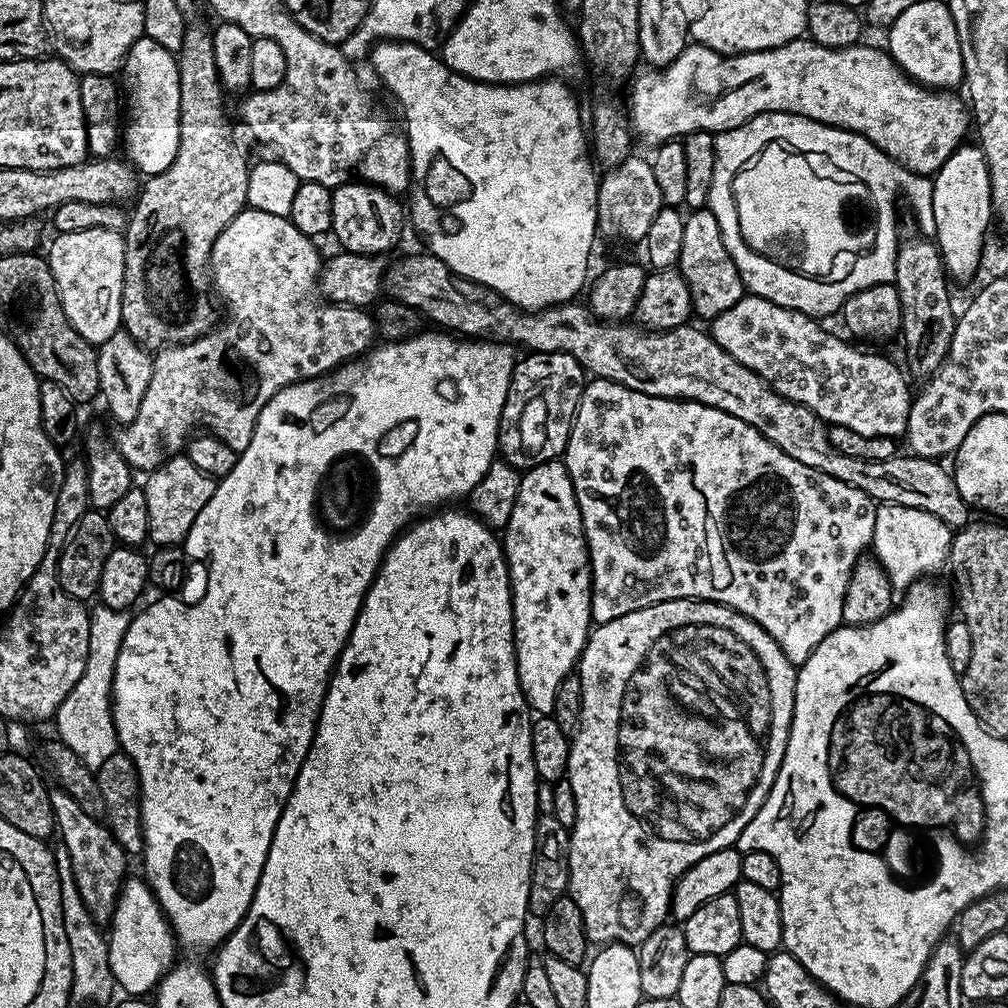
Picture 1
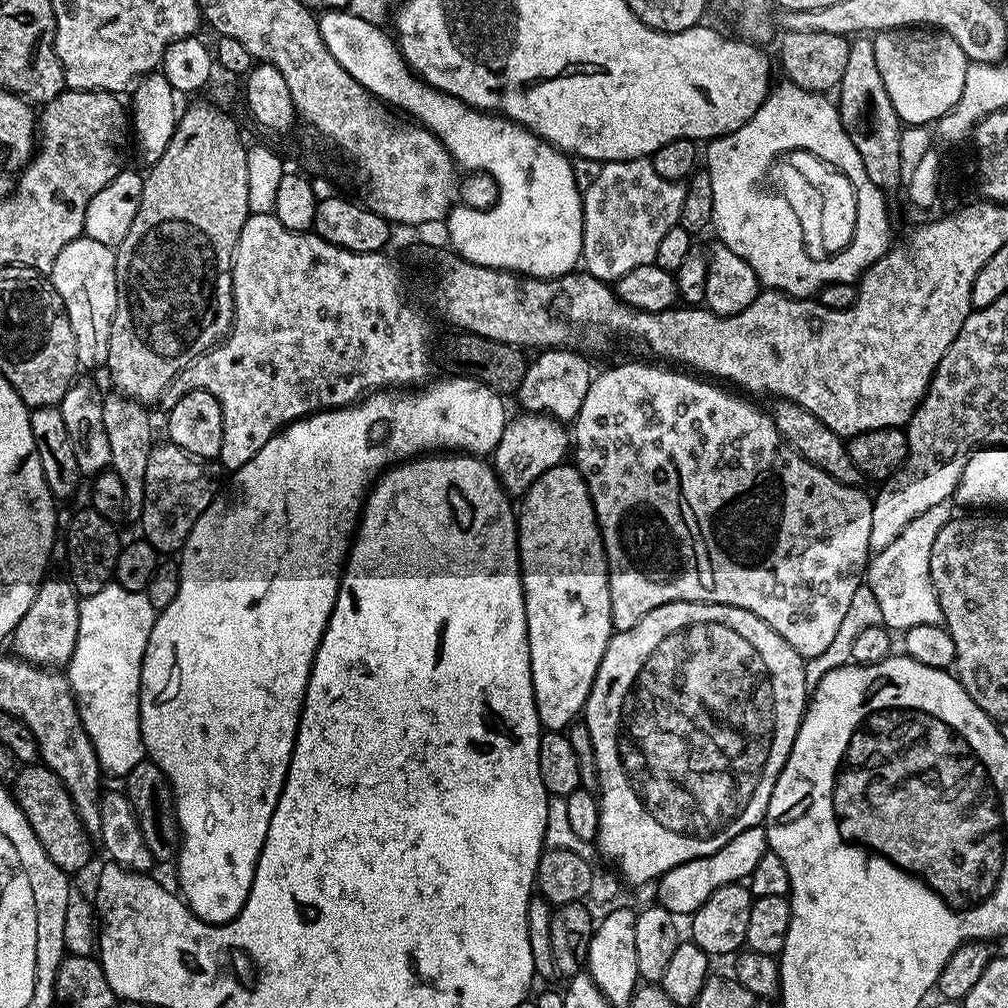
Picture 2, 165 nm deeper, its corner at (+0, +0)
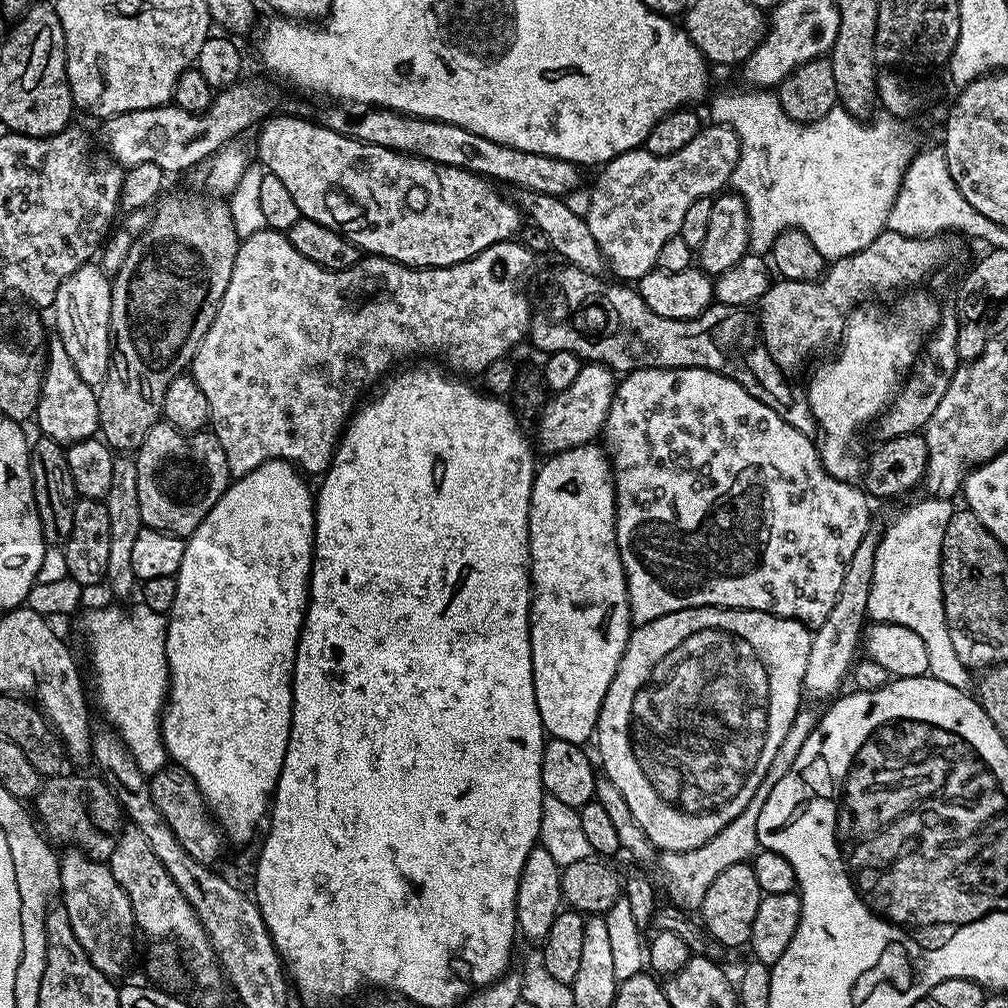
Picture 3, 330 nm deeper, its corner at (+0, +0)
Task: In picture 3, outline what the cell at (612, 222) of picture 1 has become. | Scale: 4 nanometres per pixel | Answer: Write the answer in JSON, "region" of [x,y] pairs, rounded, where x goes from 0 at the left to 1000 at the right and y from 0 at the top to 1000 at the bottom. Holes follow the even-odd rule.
{"region":[[[703,122],[695,126],[694,131],[677,149],[664,155],[645,153],[642,146],[636,145],[628,151],[611,155],[598,164],[595,176],[587,187],[587,195],[583,198],[581,217],[593,248],[597,248],[602,265],[607,266],[608,275],[619,280],[634,280],[640,272],[651,265],[653,248],[657,243],[672,233],[677,224],[677,216],[686,202],[692,196],[709,195],[723,186],[728,165],[732,165],[734,156],[734,138],[727,127],[720,123]]]}

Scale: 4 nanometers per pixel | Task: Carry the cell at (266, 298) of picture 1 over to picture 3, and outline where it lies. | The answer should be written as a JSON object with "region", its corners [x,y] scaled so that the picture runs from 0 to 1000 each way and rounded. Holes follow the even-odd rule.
{"region":[[[261,226],[256,228],[256,232],[248,232],[241,235],[238,239],[238,247],[232,256],[232,268],[228,272],[228,284],[224,284],[224,292],[220,292],[220,300],[216,304],[216,312],[212,312],[212,319],[208,319],[208,327],[204,327],[204,335],[200,335],[200,343],[196,343],[196,351],[190,356],[188,362],[188,372],[192,375],[192,379],[196,379],[196,384],[200,386],[200,391],[204,391],[204,399],[208,399],[208,411],[210,416],[208,418],[208,428],[211,433],[216,435],[216,438],[220,442],[220,446],[224,446],[224,458],[226,459],[226,467],[231,473],[237,474],[248,470],[250,466],[268,458],[269,456],[285,456],[288,460],[293,460],[298,465],[299,469],[305,470],[307,473],[313,474],[320,473],[324,468],[325,463],[329,461],[330,455],[333,451],[333,446],[337,438],[337,434],[341,431],[341,426],[346,420],[347,414],[350,412],[351,406],[354,404],[355,398],[353,393],[360,391],[364,385],[372,386],[396,362],[398,359],[405,359],[408,353],[417,353],[413,355],[433,355],[429,353],[438,353],[441,357],[439,360],[443,362],[449,370],[452,369],[472,369],[472,371],[479,371],[486,363],[486,359],[491,357],[499,357],[505,352],[504,349],[516,336],[523,334],[526,329],[526,322],[528,319],[528,311],[530,309],[529,303],[524,302],[524,294],[520,291],[520,277],[524,274],[524,269],[528,266],[528,250],[520,242],[515,242],[515,237],[509,236],[506,238],[499,238],[490,244],[486,244],[482,248],[478,248],[478,252],[474,252],[470,256],[466,256],[462,260],[454,260],[450,264],[438,264],[438,266],[409,266],[406,262],[396,262],[394,258],[385,258],[381,254],[365,254],[358,256],[351,264],[347,264],[338,270],[328,270],[319,264],[315,264],[312,260],[308,260],[308,256],[303,256],[302,253],[296,252],[296,248],[292,248],[292,244],[288,244],[285,233],[281,230],[274,230],[270,226]]]}

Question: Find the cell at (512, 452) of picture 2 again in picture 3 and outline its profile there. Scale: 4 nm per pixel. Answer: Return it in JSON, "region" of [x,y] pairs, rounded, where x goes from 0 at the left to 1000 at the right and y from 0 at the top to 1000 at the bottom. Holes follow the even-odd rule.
{"region":[[[594,359],[576,360],[573,375],[562,387],[551,390],[536,408],[531,422],[532,433],[541,449],[551,450],[586,440],[598,430],[599,420],[605,411],[605,399],[611,390],[612,370]]]}

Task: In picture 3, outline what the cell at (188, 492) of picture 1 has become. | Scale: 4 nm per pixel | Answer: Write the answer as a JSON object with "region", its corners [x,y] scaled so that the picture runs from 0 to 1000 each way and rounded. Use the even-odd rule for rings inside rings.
{"region":[[[157,419],[149,427],[149,431],[145,431],[141,442],[135,445],[133,455],[137,466],[137,502],[141,502],[143,523],[168,528],[174,532],[186,534],[192,526],[196,526],[200,514],[204,514],[204,510],[212,506],[212,498],[220,494],[228,479],[224,446],[220,446],[216,435],[206,427],[178,429],[172,421]]]}

